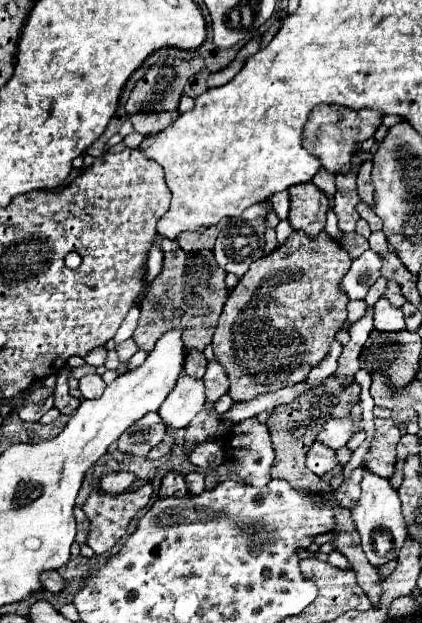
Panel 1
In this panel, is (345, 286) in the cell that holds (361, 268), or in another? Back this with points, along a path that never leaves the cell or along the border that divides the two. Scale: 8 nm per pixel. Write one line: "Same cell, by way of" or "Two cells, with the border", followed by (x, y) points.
Same cell, by way of (351, 277)

